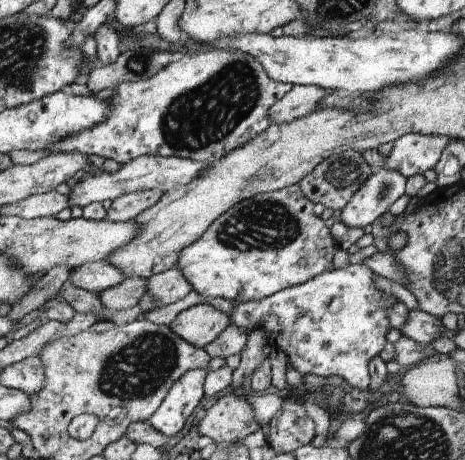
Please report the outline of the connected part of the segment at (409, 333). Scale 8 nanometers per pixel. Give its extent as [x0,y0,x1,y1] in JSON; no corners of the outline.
[401,309,441,344]

